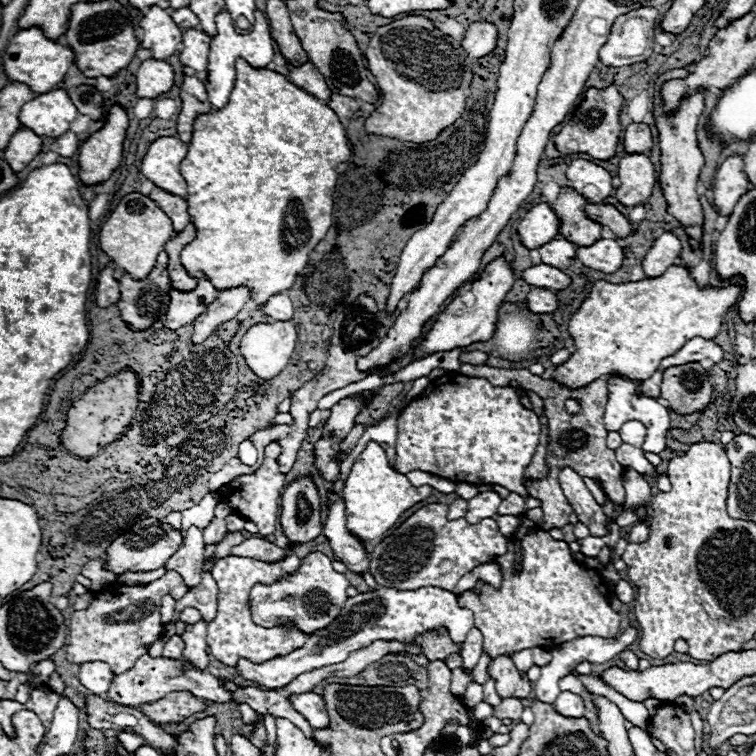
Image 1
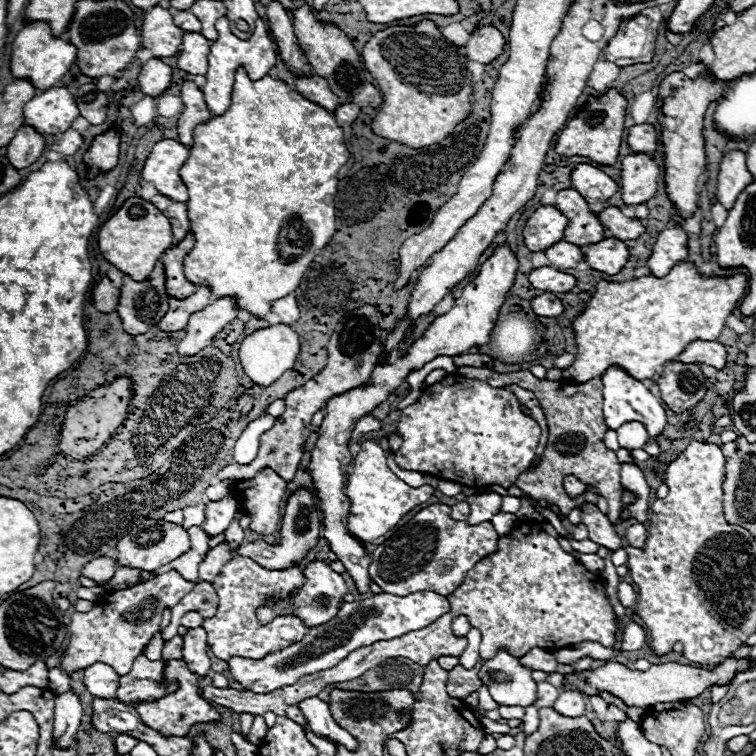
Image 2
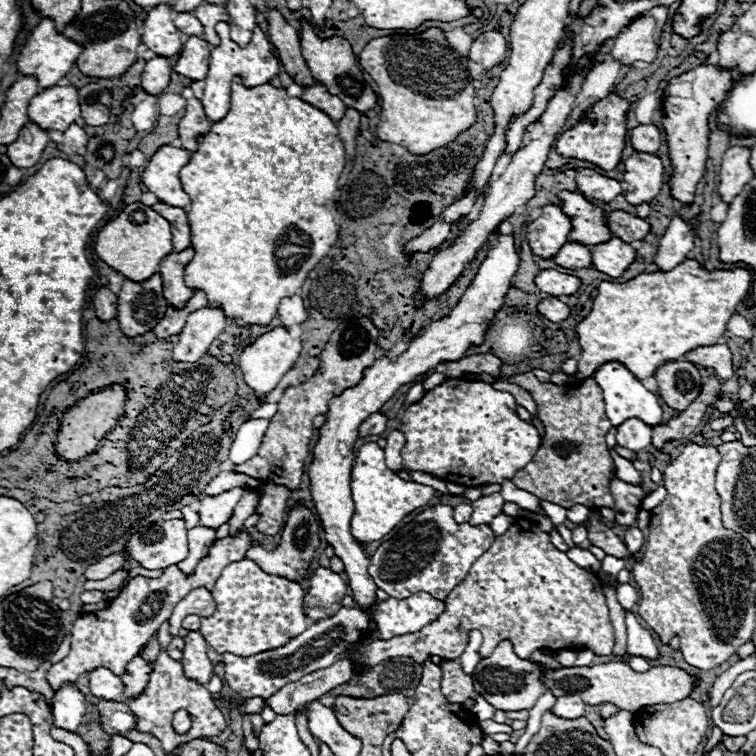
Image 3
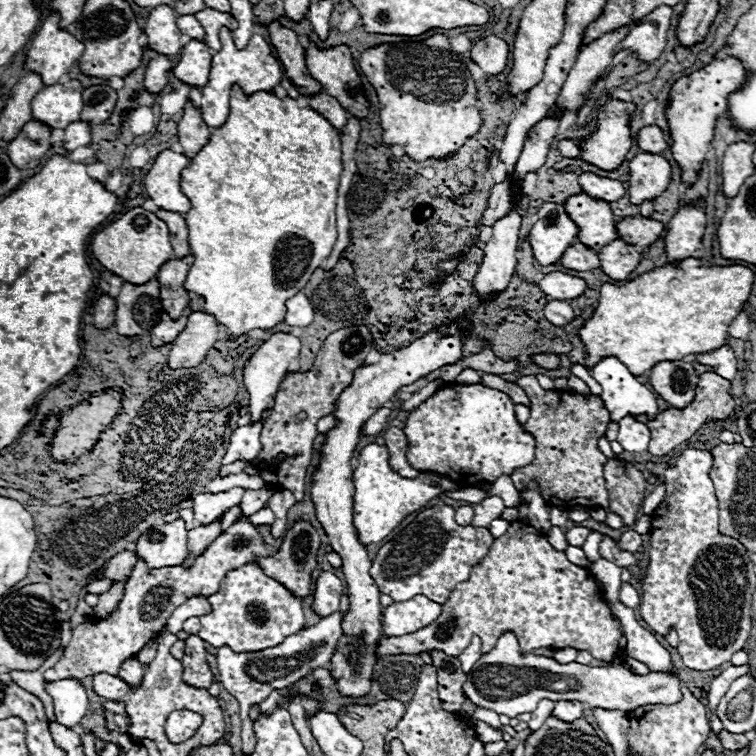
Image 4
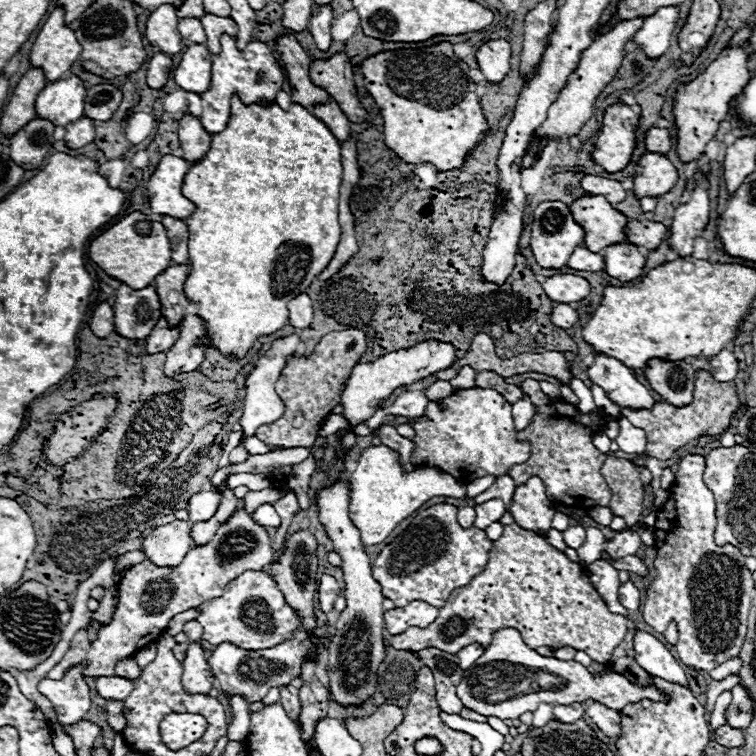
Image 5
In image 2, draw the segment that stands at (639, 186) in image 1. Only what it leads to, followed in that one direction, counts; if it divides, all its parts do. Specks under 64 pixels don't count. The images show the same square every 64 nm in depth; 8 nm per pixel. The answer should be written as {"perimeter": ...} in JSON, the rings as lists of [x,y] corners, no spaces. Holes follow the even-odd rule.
{"perimeter":[[[628,154],[620,166],[620,194],[624,204],[636,206],[650,200],[658,186],[660,166],[648,154]]]}

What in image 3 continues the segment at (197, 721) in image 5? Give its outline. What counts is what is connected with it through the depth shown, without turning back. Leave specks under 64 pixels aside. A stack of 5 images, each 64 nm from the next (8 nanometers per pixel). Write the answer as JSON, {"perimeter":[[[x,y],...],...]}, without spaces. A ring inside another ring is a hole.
{"perimeter":[[[180,710],[180,712],[176,712],[174,714],[174,720],[172,720],[172,724],[174,724],[174,730],[176,732],[186,732],[188,728],[190,728],[190,714],[186,714],[184,710]]]}

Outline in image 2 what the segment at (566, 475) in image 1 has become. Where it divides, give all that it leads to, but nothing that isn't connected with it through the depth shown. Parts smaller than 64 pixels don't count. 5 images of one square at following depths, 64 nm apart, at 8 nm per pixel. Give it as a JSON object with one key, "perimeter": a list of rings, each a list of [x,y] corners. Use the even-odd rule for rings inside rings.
{"perimeter":[[[564,476],[564,488],[566,488],[566,492],[572,498],[576,498],[576,496],[580,496],[580,494],[586,492],[586,486],[576,476]],[[584,502],[578,508],[582,510],[582,524],[586,524],[590,540],[594,540],[596,544],[600,544],[600,546],[604,546],[608,550],[618,550],[622,546],[622,540],[614,532],[614,526],[610,524],[608,516],[602,514],[596,504]]]}

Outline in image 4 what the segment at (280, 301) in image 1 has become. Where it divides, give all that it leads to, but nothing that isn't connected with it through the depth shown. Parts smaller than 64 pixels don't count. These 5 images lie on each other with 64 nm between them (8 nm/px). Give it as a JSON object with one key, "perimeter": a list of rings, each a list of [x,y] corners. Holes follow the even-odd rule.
{"perimeter":[[[300,292],[298,296],[292,296],[286,300],[286,316],[284,322],[288,326],[308,326],[314,318],[314,310],[312,304],[308,302],[308,298]]]}

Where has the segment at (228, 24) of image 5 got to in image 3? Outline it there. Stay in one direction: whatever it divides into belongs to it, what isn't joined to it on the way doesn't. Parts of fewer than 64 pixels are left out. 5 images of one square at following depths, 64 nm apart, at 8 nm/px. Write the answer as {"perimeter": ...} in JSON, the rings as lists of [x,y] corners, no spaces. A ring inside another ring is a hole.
{"perimeter":[[[200,4],[196,10],[194,10],[194,16],[198,16],[198,20],[202,22],[204,26],[204,40],[210,40],[212,46],[218,46],[220,40],[218,40],[218,34],[214,30],[214,26],[218,24],[218,20],[226,20],[228,22],[228,12],[224,6],[216,6],[216,4]]]}

